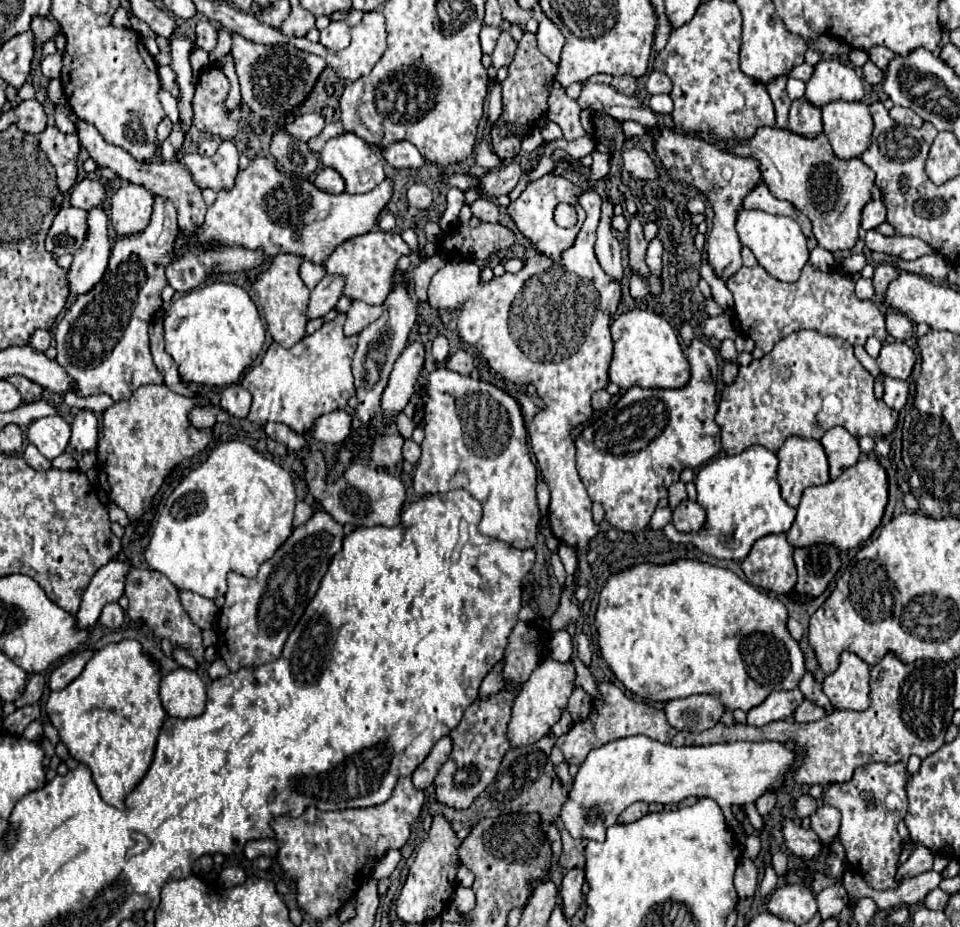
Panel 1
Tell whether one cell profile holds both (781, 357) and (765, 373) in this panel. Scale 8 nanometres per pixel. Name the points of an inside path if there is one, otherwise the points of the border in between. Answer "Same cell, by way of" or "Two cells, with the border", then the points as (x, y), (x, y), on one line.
Same cell, by way of (775, 366)

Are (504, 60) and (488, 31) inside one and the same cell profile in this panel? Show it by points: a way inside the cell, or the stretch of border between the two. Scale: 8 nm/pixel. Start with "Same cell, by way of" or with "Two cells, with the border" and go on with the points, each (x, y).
Two cells, with the border (490, 55), (493, 53), (493, 50), (495, 49), (497, 40), (501, 35), (503, 27)

